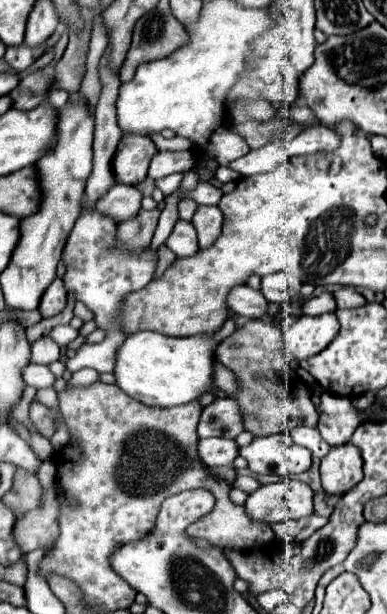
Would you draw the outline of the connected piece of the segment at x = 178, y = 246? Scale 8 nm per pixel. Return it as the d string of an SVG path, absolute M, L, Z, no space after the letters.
M178 220L172 234L166 240L166 246L180 258L180 256L194 256L198 252L198 238L196 228L192 222Z

